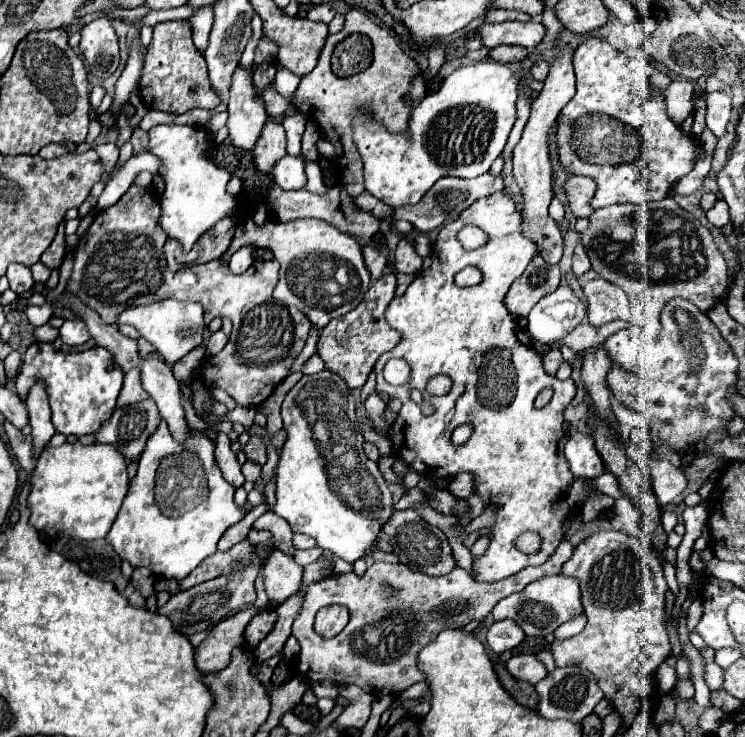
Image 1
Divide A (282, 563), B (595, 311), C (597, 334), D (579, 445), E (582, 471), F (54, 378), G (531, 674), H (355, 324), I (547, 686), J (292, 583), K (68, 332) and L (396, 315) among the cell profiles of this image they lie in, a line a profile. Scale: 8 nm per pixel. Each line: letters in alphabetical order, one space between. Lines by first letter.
A J
B
C
D E
F
G
H
I
K
L

